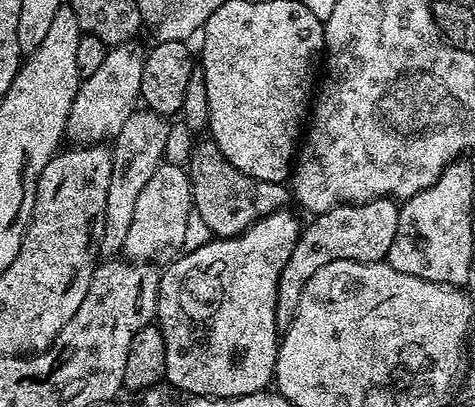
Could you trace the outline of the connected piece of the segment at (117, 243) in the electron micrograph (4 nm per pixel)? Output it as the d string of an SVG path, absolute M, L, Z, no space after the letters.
M136 111L129 115L129 119L125 119L125 127L121 127L121 131L113 139L113 144L110 146L109 195L105 199L105 211L101 218L101 236L97 241L98 252L100 249L104 253L102 255L104 258L111 259L124 252L123 244L129 225L133 222L133 209L137 197L164 160L163 152L168 126L168 122L160 114Z

